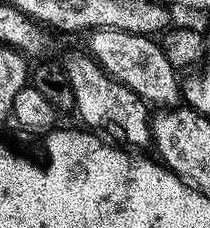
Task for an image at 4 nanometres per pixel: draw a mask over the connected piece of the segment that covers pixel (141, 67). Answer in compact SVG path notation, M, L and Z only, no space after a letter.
M105 26L102 30L92 31L88 38L88 54L112 78L119 80L119 84L127 84L127 88L131 88L135 96L139 96L153 108L172 108L178 105L183 94L179 71L171 68L171 60L163 56L163 48L156 37Z

